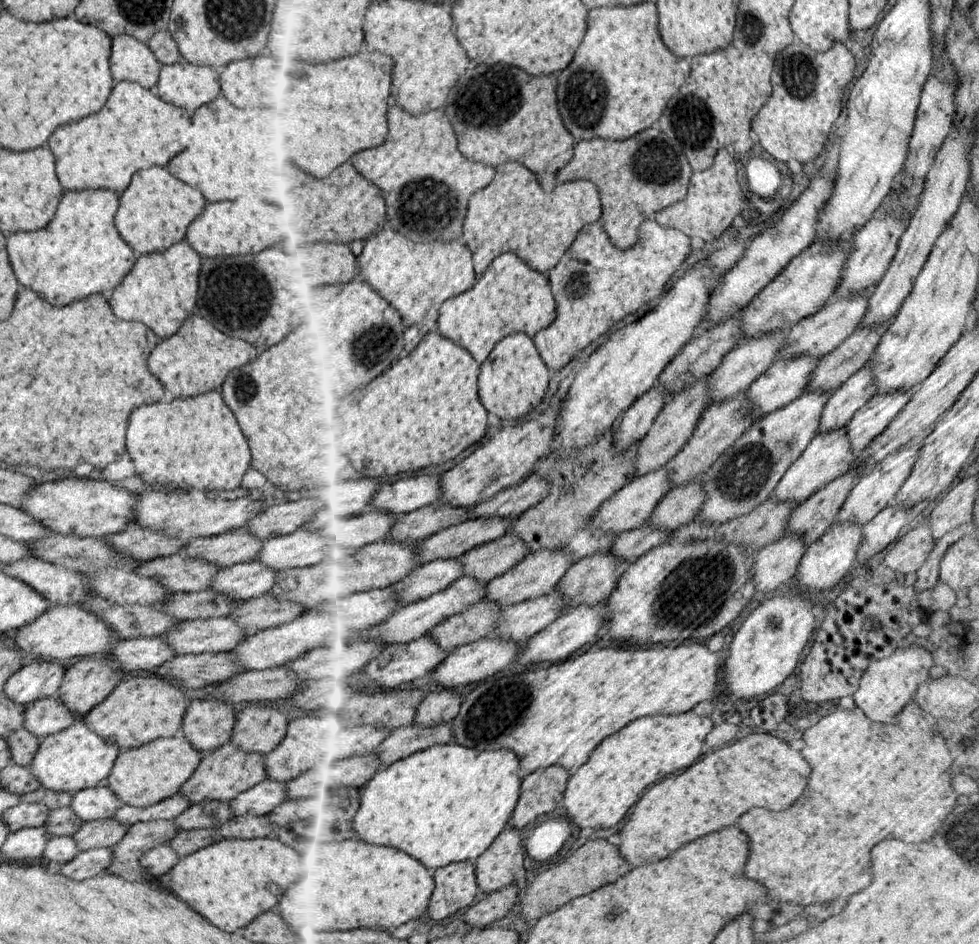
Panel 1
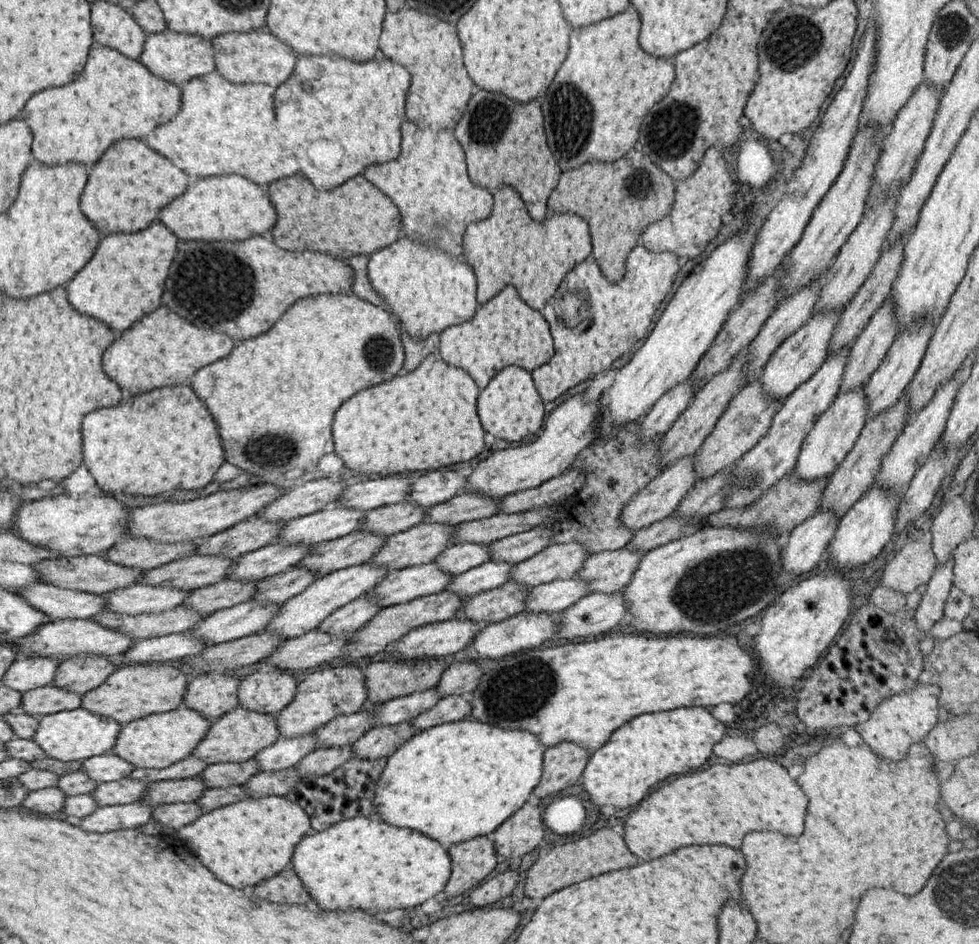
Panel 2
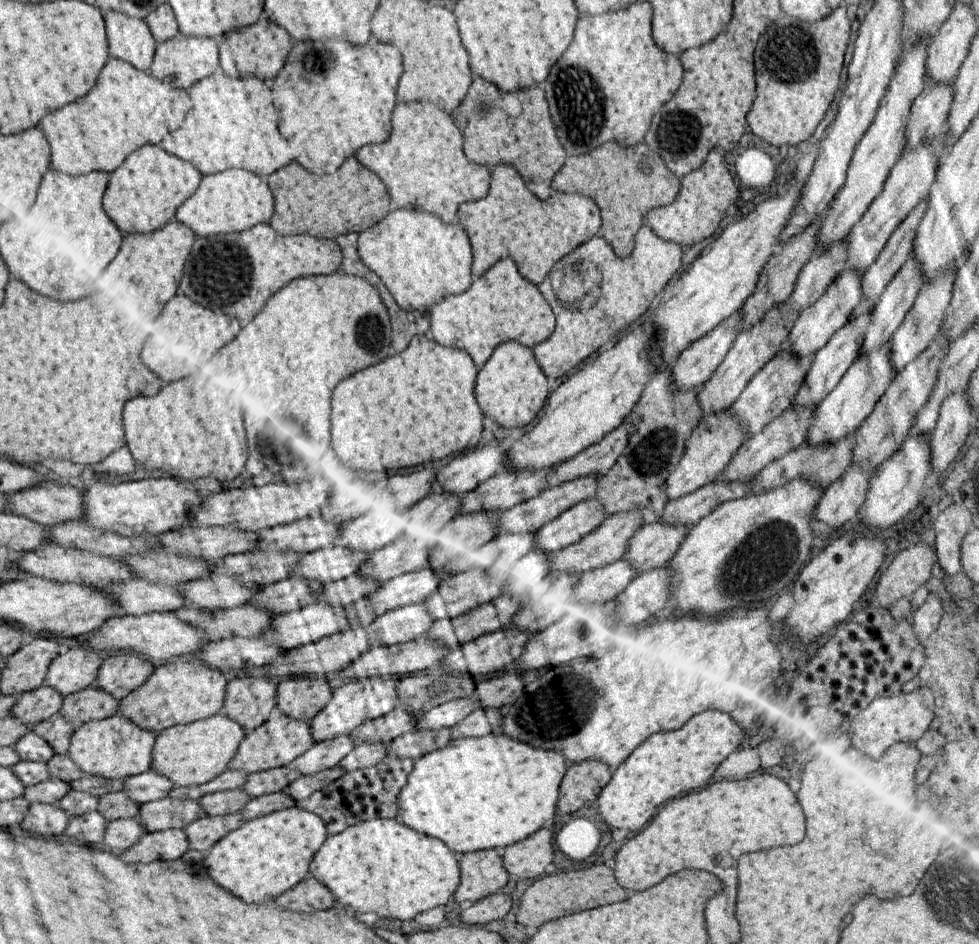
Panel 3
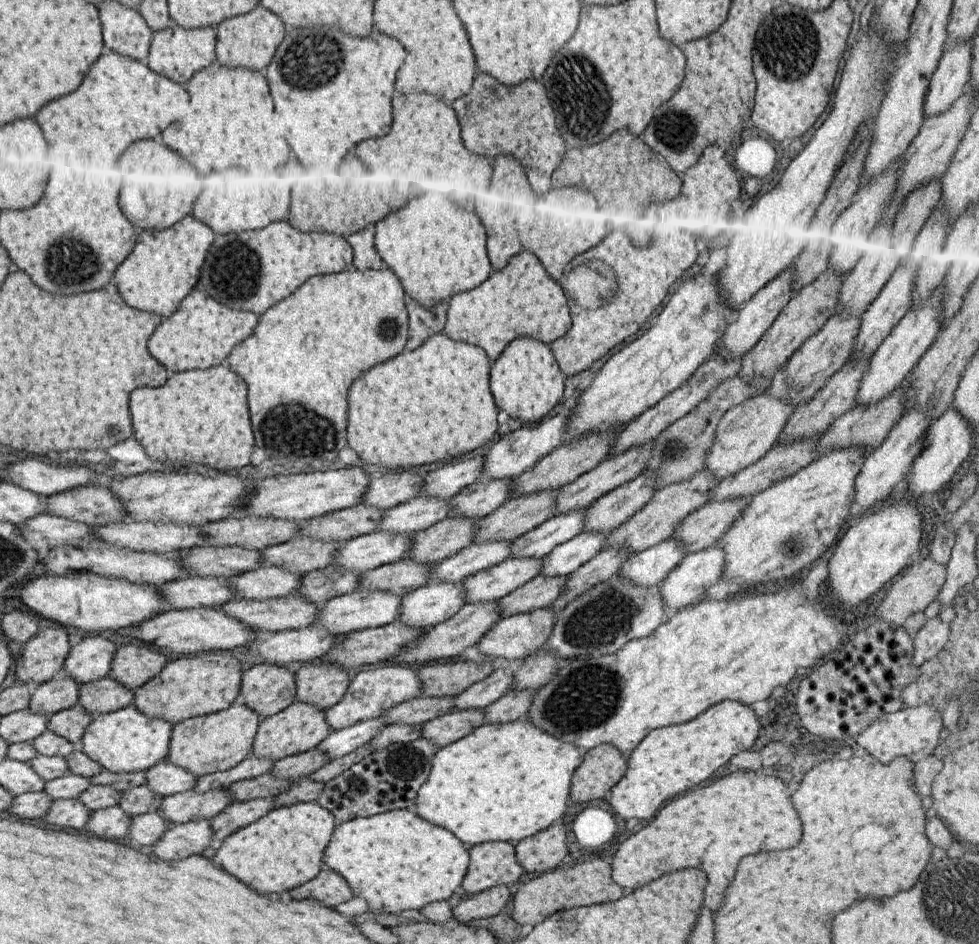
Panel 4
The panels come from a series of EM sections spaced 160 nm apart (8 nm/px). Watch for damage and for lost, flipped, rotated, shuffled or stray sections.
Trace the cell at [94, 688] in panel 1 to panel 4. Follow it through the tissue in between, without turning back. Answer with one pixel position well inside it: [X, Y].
[133, 667]

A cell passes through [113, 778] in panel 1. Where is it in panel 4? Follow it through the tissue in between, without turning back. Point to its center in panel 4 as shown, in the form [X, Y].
[211, 744]

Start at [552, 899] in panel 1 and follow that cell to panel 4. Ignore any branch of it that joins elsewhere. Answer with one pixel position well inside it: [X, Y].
[590, 884]

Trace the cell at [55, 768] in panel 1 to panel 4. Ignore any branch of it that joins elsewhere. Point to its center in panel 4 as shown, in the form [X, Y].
[122, 742]

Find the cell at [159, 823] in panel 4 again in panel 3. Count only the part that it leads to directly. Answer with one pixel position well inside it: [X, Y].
[120, 834]

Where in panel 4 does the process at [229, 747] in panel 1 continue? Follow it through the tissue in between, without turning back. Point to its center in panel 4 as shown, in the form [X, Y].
[301, 728]

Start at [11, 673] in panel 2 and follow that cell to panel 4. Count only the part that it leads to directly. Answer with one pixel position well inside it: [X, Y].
[89, 660]

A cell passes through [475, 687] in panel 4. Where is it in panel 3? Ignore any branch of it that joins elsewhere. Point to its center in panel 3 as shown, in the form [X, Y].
[447, 715]

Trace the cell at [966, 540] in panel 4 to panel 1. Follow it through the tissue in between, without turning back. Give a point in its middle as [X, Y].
[955, 509]

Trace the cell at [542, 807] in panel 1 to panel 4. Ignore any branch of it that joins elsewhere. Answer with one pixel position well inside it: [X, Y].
[601, 768]

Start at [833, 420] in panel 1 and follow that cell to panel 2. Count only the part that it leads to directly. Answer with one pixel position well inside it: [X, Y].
[868, 350]

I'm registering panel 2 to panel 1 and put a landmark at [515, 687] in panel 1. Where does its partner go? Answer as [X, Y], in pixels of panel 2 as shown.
[510, 677]

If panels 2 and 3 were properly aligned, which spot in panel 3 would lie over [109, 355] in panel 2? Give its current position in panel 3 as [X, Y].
[142, 352]

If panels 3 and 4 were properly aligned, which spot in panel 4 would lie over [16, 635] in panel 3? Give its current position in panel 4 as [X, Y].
[19, 633]

